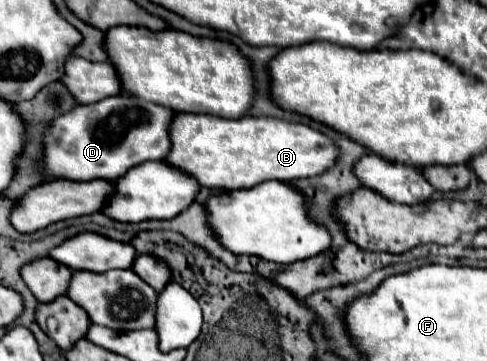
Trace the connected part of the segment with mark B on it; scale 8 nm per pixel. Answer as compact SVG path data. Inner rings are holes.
M177 113L169 125L171 149L165 163L195 177L207 189L245 189L263 181L291 181L315 177L337 159L337 147L319 131L271 117L221 119L213 115Z

